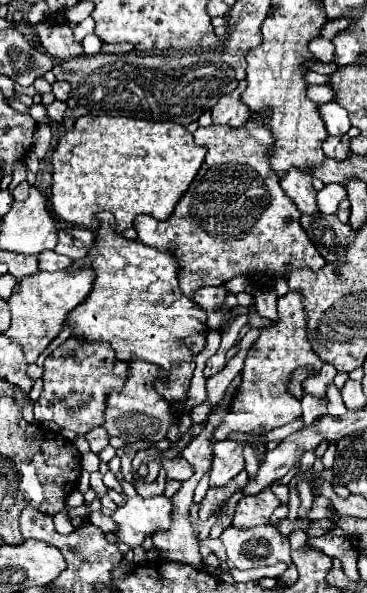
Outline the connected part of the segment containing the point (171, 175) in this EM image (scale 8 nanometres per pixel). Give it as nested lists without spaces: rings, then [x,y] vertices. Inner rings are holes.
[[[84,115],[76,119],[72,131],[68,131],[56,145],[52,153],[52,209],[54,213],[74,225],[82,225],[86,229],[96,229],[94,213],[112,211],[116,217],[116,231],[132,227],[132,221],[140,213],[148,213],[158,217],[160,221],[168,219],[174,211],[176,203],[192,183],[196,171],[204,161],[206,149],[194,143],[192,133],[186,127],[174,121],[146,121],[134,117],[92,117]]]

